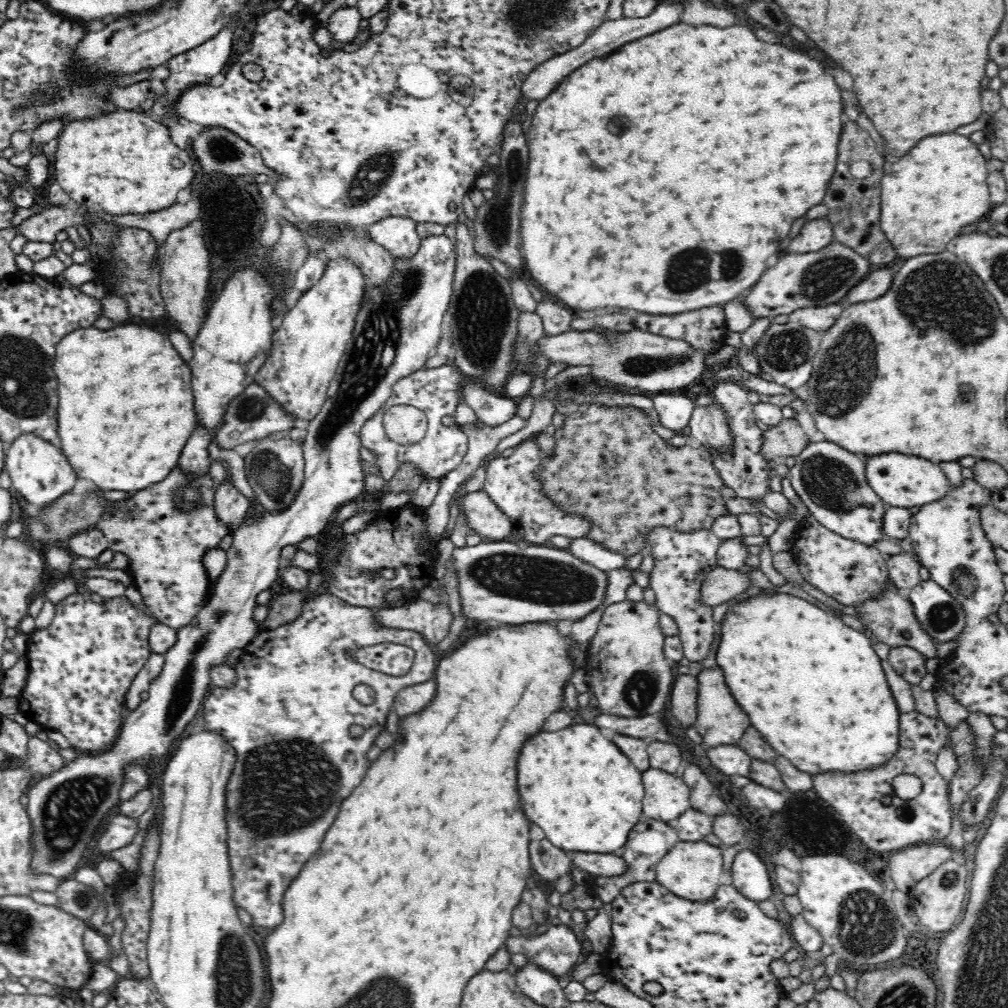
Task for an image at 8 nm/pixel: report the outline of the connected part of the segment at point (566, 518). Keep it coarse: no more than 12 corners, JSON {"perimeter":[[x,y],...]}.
{"perimeter":[[532,439],[486,462],[482,490],[512,536],[590,536],[592,519],[546,493]]}

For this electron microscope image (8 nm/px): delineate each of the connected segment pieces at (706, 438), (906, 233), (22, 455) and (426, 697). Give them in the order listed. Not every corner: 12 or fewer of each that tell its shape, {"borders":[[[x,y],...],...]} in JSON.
{"borders":[[[695,407],[689,434],[703,444],[725,447],[731,439],[725,414]],[[958,134],[885,161],[879,223],[897,258],[986,219],[988,168]],[[31,434],[4,468],[30,511],[46,510],[78,480],[60,448]],[[434,680],[401,688],[393,710],[401,718],[422,712],[436,692]]]}

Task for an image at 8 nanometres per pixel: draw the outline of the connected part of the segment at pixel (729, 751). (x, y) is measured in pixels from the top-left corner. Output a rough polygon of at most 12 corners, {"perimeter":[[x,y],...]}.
{"perimeter":[[739,746],[707,749],[728,776],[750,777],[753,758]]}

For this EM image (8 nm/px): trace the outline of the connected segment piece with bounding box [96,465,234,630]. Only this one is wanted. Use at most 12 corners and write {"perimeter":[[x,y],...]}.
{"perimeter":[[208,471],[108,501],[96,526],[143,603],[177,630],[213,581],[234,533]]}

